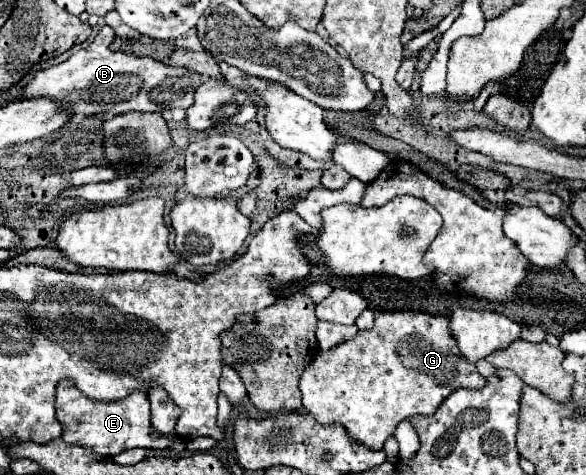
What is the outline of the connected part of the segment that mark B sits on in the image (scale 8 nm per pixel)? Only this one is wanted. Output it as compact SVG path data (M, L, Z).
M105 25L87 49L73 53L61 65L53 65L45 71L35 73L35 79L23 89L23 97L31 99L31 97L39 97L39 95L49 95L49 97L55 97L55 101L59 101L61 105L71 105L71 109L75 109L75 113L79 113L79 115L95 115L95 113L107 113L107 111L113 111L115 115L119 115L119 113L127 113L127 111L155 111L155 109L163 111L163 109L175 109L175 107L187 109L193 105L193 101L195 101L193 95L195 95L197 87L201 85L199 73L189 71L185 67L165 65L151 57L133 57L127 53L115 53L110 49L113 39L115 39L113 29Z

